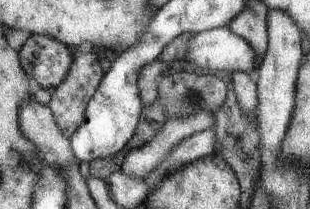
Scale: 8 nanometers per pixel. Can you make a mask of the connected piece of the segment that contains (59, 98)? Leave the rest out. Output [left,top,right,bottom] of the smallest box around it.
[49,50,104,139]

